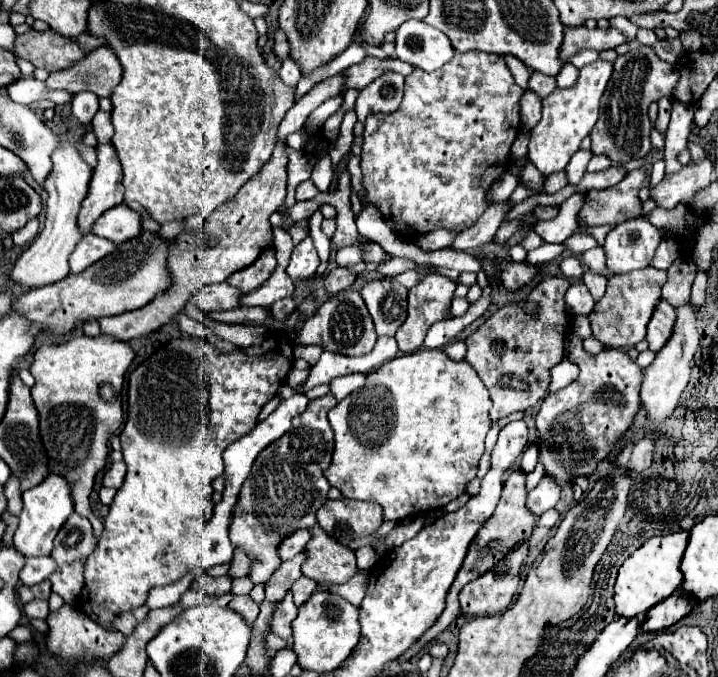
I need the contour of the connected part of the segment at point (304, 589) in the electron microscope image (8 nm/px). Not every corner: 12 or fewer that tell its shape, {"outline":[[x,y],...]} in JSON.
{"outline":[[301,578],[293,584],[291,594],[301,606],[319,586],[315,580]]}

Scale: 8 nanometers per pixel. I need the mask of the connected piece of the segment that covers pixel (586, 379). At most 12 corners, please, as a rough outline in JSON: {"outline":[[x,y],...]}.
{"outline":[[625,350],[579,366],[535,416],[559,484],[591,476],[639,412],[643,370]]}

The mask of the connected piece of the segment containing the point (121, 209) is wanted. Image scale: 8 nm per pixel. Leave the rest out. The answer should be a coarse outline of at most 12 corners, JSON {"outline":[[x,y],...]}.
{"outline":[[119,204],[99,216],[93,234],[123,244],[141,234],[141,214]]}

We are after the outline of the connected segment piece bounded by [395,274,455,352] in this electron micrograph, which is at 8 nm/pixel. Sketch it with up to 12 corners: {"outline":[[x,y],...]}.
{"outline":[[427,274],[409,290],[395,334],[401,352],[419,350],[435,322],[451,318],[453,282]]}

